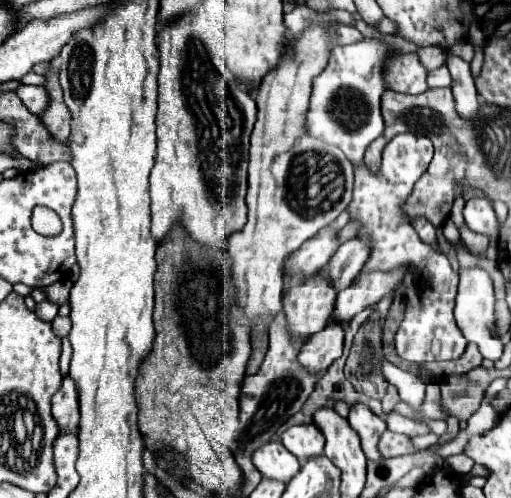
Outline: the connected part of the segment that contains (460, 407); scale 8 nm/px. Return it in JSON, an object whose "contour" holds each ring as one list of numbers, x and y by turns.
{"contour":[[450,376,442,382,442,406,450,416,468,420,482,402,482,388,466,380,466,376]]}

